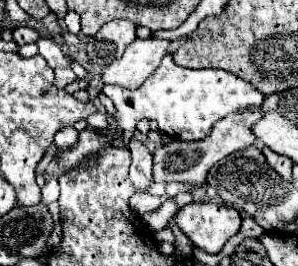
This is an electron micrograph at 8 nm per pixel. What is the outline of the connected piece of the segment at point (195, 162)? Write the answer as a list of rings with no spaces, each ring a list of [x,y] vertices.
[[[254,108],[246,114],[232,114],[230,118],[222,118],[218,120],[210,134],[204,140],[198,142],[184,142],[184,140],[172,140],[168,144],[162,144],[160,148],[154,150],[154,168],[152,168],[152,176],[154,182],[180,182],[180,184],[188,184],[188,186],[204,186],[206,184],[206,174],[210,170],[210,166],[214,166],[214,162],[218,162],[220,158],[226,158],[228,154],[242,150],[244,146],[252,146],[256,142],[250,126],[262,116],[262,108]]]

